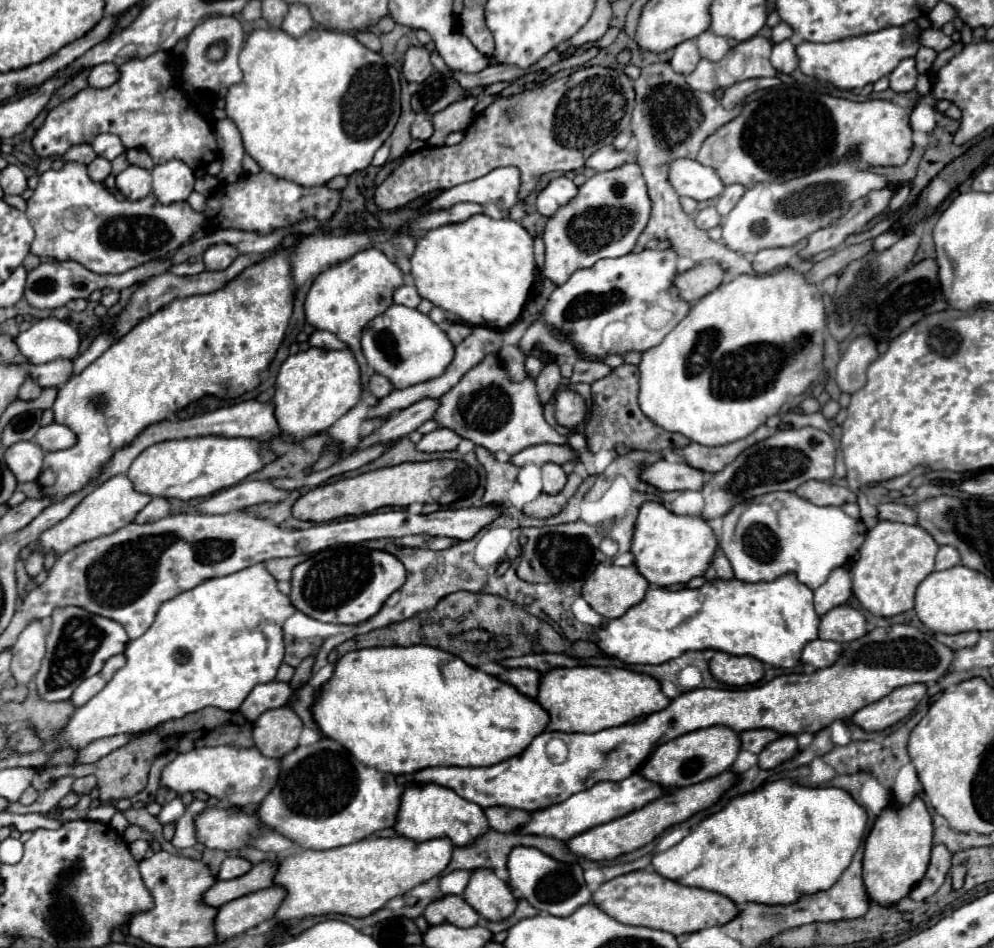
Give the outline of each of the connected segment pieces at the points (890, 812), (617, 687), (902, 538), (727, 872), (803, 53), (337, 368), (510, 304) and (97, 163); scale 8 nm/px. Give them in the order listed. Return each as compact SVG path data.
M919 795L909 805L891 805L881 811L869 837L864 841L863 883L869 899L889 905L907 897L927 871L933 847L931 815Z
M555 667L541 675L535 701L549 713L547 729L565 733L597 733L625 725L635 717L651 715L669 705L659 681L620 667Z
M879 521L867 531L867 539L851 565L853 595L877 617L893 617L913 609L915 589L929 573L933 573L937 549L939 545L935 539L917 525Z
M781 779L765 783L761 789L739 795L719 813L703 819L681 843L653 855L653 869L665 879L681 885L699 887L721 893L733 903L765 903L789 905L801 893L817 893L829 889L837 877L849 867L861 837L865 833L867 813L855 799L837 787L801 787L795 781Z
M909 21L901 27L887 27L877 33L867 33L861 37L847 37L841 41L831 41L831 43L801 43L797 47L799 55L799 67L805 75L813 75L817 79L829 81L839 89L855 89L855 87L865 87L867 83L875 83L881 77L889 75L899 61L907 57L915 57L917 49L921 47L919 43L921 29L917 27L915 21Z
M309 347L307 351L287 357L279 369L273 397L275 417L283 435L291 435L299 441L309 435L325 433L359 403L361 393L361 369L349 347L339 351Z
M483 213L473 215L461 223L427 231L421 239L417 239L415 251L411 255L411 275L423 299L429 299L433 305L459 315L469 325L493 329L507 329L519 319L533 285L535 268L533 237L525 231L525 227L513 219L491 219Z
M97 157L93 163L87 165L87 173L93 181L105 181L105 177L111 173L111 161Z

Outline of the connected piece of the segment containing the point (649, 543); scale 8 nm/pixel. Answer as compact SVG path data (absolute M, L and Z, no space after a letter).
M645 501L639 507L639 515L633 529L631 553L635 557L637 571L659 587L685 585L693 577L705 575L717 549L717 537L711 525L703 517L675 515L663 503Z

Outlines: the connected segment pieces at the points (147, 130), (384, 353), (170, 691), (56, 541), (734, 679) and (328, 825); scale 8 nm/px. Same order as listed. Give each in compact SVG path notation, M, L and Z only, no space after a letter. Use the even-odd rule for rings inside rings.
M157 51L145 59L127 61L125 65L119 67L121 77L111 87L105 89L85 87L81 93L75 93L73 97L61 101L57 107L53 107L47 113L45 123L35 131L31 139L33 153L39 157L61 157L69 147L91 143L93 137L97 137L99 133L113 133L121 137L127 149L145 149L153 157L153 163L179 159L185 161L191 169L209 165L217 157L217 143L213 131L209 123L191 105L185 103L185 95L181 93L181 89L177 89L175 83L169 83L169 81L179 81L169 65L171 65L171 55L167 51Z
M391 305L385 313L369 321L369 325L363 329L361 349L369 367L387 377L395 389L405 389L439 377L445 373L455 355L455 345L447 331L433 323L429 315L405 305Z
M265 563L251 565L225 577L213 577L201 585L179 593L165 601L155 623L145 635L131 641L125 649L127 665L89 703L81 705L59 733L59 747L83 749L87 743L111 737L117 733L141 733L171 719L181 719L187 713L215 705L225 711L237 711L249 691L259 683L275 679L283 663L283 629L285 617L293 615L295 607L289 597L277 589L277 581L265 569Z
M115 475L111 479L107 479L103 485L99 485L93 493L89 493L73 511L69 517L65 517L63 521L59 521L57 525L53 525L51 529L43 531L39 541L37 541L37 549L47 553L47 551L55 551L57 555L73 549L79 543L97 539L101 535L109 535L115 533L117 529L121 529L123 525L131 523L135 519L135 515L151 501L153 497L137 493L137 489L133 489L133 483L129 481L127 475Z
M717 651L709 661L709 669L713 677L729 687L743 687L757 683L765 669L763 663L755 657L735 657L723 651Z
M323 737L309 747L297 747L295 751L291 751L281 759L281 773L277 785L261 801L257 815L265 827L281 833L283 837L289 837L293 843L305 849L333 849L361 841L379 829L393 827L399 801L401 801L401 787L397 785L395 775L377 771L375 767L361 765L337 741Z

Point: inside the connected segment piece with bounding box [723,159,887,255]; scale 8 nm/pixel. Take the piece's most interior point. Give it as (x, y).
(771, 214)

